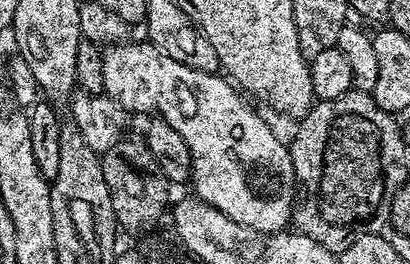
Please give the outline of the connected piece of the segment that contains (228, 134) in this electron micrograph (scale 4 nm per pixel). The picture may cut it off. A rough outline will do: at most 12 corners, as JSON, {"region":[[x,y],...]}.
{"region":[[146,40],[103,50],[103,93],[191,147],[194,197],[286,231],[288,143],[226,77]]}

